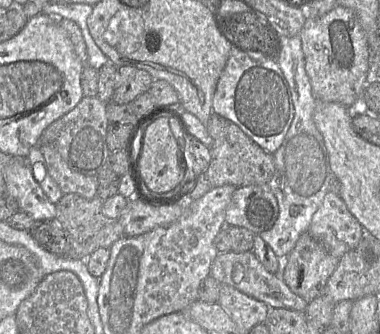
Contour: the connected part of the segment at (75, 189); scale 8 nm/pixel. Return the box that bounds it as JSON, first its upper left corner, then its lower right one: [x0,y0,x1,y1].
[38,144,97,199]

